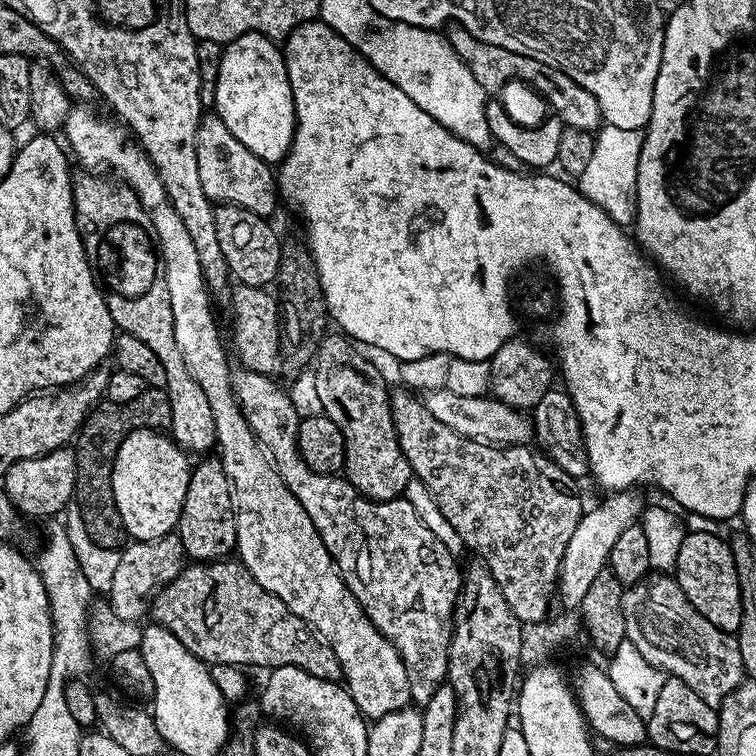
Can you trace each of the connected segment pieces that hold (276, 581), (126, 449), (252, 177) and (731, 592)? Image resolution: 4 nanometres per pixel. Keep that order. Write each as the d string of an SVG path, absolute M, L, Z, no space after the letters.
M73 106L69 111L62 129L63 139L68 139L67 147L71 155L84 170L108 170L117 168L119 179L123 180L138 194L142 206L150 214L152 225L156 231L158 255L162 261L166 286L170 294L170 310L174 314L174 342L178 342L178 350L182 350L182 358L190 370L192 380L198 382L206 394L206 402L210 402L210 414L214 416L216 427L216 448L218 458L226 470L226 478L232 483L232 498L236 509L236 552L240 563L250 570L250 574L270 594L282 598L298 618L302 618L334 646L334 654L338 654L338 662L344 671L342 680L346 685L349 697L358 706L358 710L369 721L381 720L386 714L394 714L394 710L402 710L412 704L410 694L410 678L406 678L406 666L398 654L398 650L382 633L366 618L362 606L350 594L346 582L340 577L336 564L330 558L318 530L314 530L314 522L310 522L310 514L302 510L298 498L290 494L286 482L276 472L276 467L266 455L264 448L256 441L246 418L242 414L236 395L232 393L233 369L228 368L228 356L220 342L220 330L216 326L216 316L212 313L212 300L208 283L204 281L202 266L198 262L198 250L194 250L194 238L186 231L182 218L174 210L168 200L164 184L152 165L152 159L144 153L123 123L115 119L107 120L99 116L92 106Z
M154 428L134 430L118 446L118 454L114 458L112 485L114 486L114 502L120 515L120 526L125 533L132 535L133 541L157 540L169 535L179 525L182 502L186 498L186 486L192 477L194 467L189 453L185 452L171 435Z
M215 114L201 115L196 139L198 150L198 178L202 178L202 190L209 200L220 204L242 206L254 214L265 218L278 205L278 180L274 175L273 165L268 164L258 154L250 154L230 130L226 130L226 122Z
M689 531L678 550L674 579L678 582L682 594L686 594L690 606L694 606L694 610L698 610L698 614L702 614L706 622L718 626L724 632L735 634L744 617L745 597L740 596L742 572L740 576L727 542L719 538L715 532Z

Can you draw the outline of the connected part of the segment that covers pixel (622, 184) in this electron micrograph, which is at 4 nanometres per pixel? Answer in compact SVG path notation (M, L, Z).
M605 125L596 136L593 157L586 170L577 177L576 187L590 202L609 214L615 224L623 228L635 223L637 212L637 168L641 154L643 133L621 130Z

